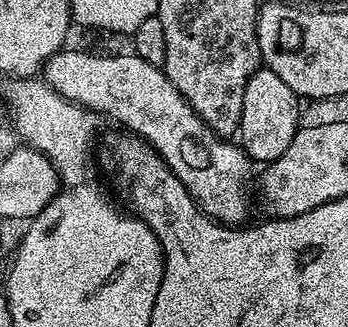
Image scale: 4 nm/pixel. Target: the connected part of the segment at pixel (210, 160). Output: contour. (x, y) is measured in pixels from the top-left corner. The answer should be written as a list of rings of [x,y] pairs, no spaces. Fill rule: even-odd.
[[[61,49],[55,51],[44,63],[42,78],[45,83],[50,84],[55,91],[62,97],[82,105],[87,111],[94,111],[101,116],[109,115],[116,123],[121,123],[121,128],[135,133],[144,139],[156,150],[157,153],[166,161],[166,165],[186,185],[190,197],[194,200],[197,207],[208,216],[215,219],[218,223],[225,225],[240,225],[245,222],[248,215],[248,190],[253,190],[254,175],[252,179],[252,168],[254,163],[249,159],[247,153],[235,142],[229,141],[225,136],[211,131],[194,113],[194,109],[170,85],[170,81],[164,75],[163,70],[148,62],[142,61],[134,53],[128,55],[91,55],[88,51],[68,51]]]

